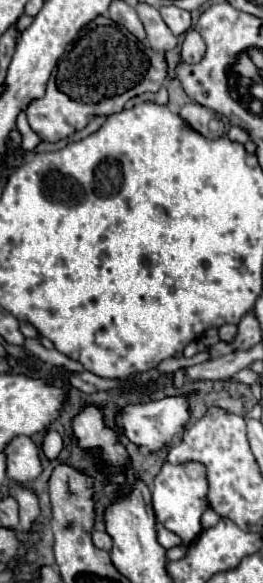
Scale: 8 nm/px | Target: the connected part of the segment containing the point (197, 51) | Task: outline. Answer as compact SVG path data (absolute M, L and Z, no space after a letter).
M193 29L193 31L189 31L187 35L185 35L185 41L183 41L183 47L181 47L181 57L183 57L183 61L185 63L199 63L201 59L203 59L203 55L205 55L205 43L203 43L203 39L201 39L201 35Z

